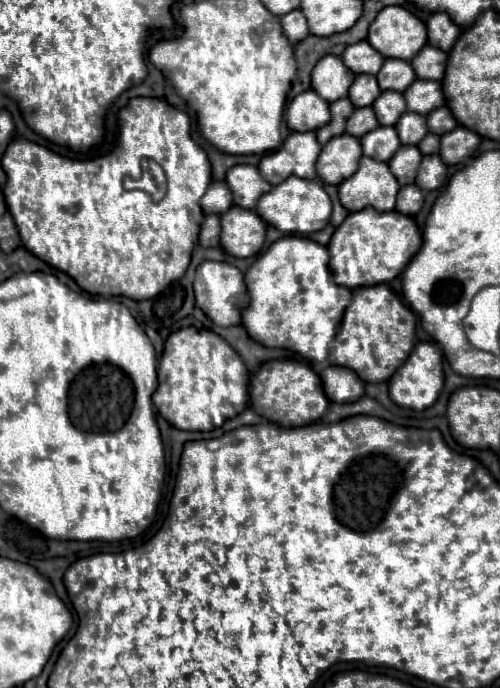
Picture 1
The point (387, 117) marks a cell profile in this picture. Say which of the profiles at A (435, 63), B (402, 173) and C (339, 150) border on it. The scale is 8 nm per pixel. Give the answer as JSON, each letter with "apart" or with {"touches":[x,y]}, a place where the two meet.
{"A":"apart","B":"apart","C":"apart"}

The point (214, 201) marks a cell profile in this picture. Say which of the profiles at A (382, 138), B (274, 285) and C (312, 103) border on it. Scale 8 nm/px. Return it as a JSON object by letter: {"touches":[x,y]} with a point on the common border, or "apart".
{"A":"apart","B":"apart","C":"apart"}

